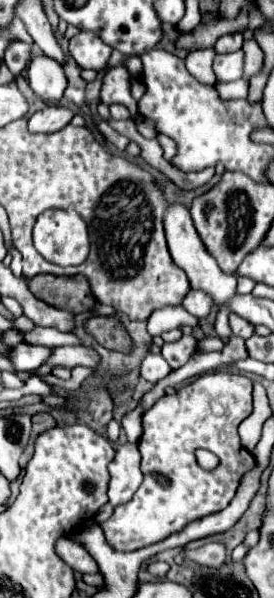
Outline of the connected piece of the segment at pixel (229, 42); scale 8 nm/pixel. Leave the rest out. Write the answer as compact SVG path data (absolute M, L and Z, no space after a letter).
M235 32L235 34L221 36L213 48L215 48L215 52L233 52L233 50L239 50L241 44L243 44L243 34Z

